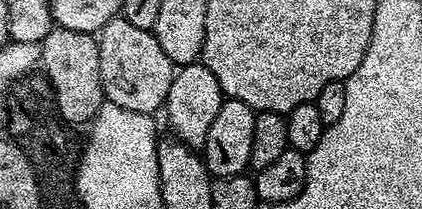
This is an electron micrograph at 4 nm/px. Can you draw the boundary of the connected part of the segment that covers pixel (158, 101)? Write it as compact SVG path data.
M116 17L104 25L97 38L106 102L121 105L121 109L133 109L133 113L158 112L158 107L160 110L169 97L169 85L173 85L177 67L165 57L165 49L161 49L154 30L137 29L127 19Z

